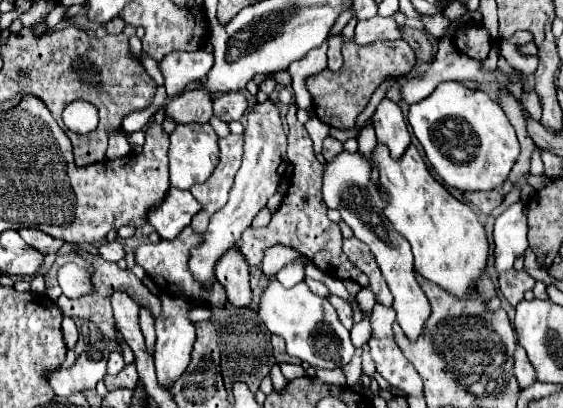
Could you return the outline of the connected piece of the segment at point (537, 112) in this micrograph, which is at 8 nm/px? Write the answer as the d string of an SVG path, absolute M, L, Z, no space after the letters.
M535 91L525 92L522 94L522 103L527 109L530 117L536 121L539 121L542 114L541 104L538 95Z

